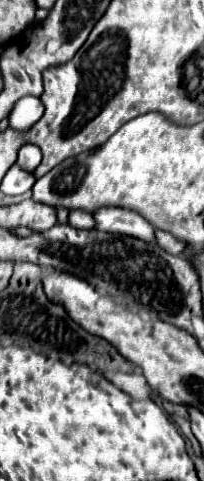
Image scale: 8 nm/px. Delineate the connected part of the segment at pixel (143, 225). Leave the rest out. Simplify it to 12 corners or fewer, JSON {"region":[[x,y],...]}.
{"region":[[103,206],[91,216],[97,230],[155,240],[135,210]]}

